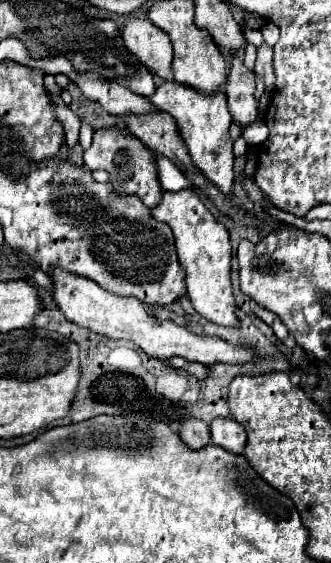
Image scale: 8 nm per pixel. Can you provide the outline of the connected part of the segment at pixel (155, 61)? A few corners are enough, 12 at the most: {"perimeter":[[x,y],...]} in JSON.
{"perimeter":[[130,17],[122,39],[140,63],[172,81],[172,45],[148,19]]}

